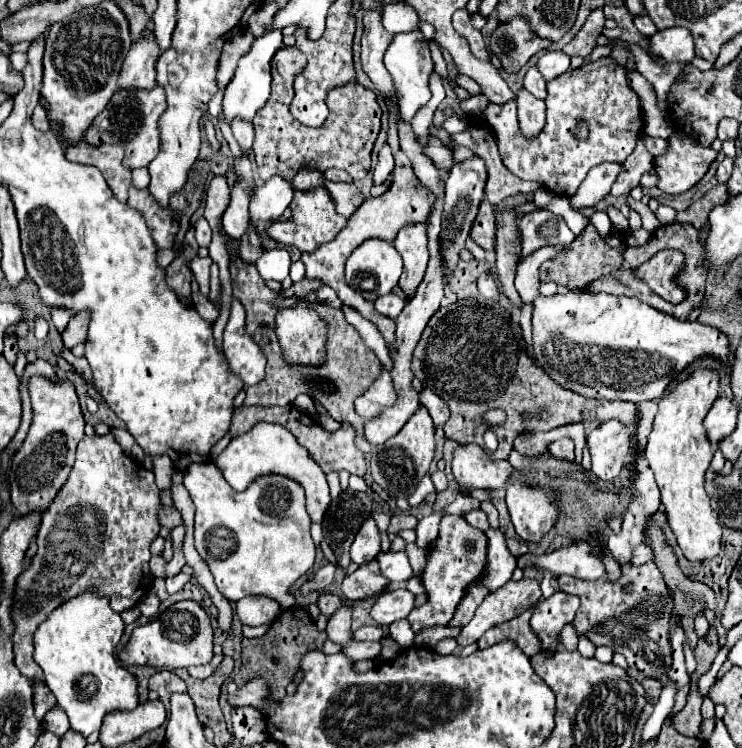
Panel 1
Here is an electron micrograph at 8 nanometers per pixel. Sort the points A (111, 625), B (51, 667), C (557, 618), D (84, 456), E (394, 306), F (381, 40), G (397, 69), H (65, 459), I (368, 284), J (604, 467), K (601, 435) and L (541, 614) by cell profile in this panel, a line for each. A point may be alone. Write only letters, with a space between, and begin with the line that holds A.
A B
C L
D
E
F
G
H
I
J K

